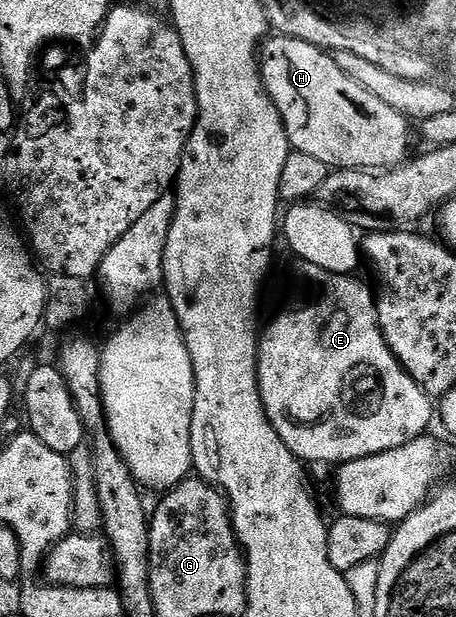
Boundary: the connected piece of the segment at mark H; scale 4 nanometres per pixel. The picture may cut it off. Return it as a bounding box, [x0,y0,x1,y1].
[258,34,413,170]

